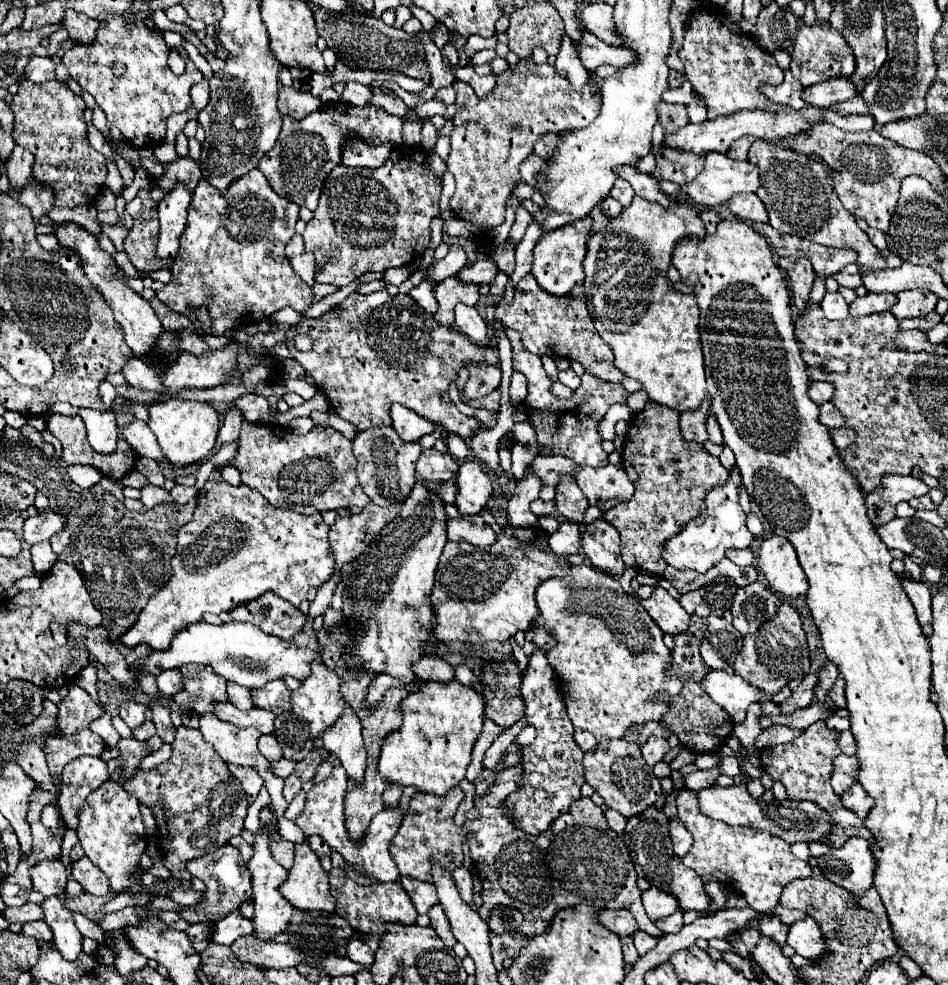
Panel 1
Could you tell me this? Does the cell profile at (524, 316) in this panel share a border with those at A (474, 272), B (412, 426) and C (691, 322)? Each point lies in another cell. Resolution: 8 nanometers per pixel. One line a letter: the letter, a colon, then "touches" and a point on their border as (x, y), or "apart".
A: apart
B: apart
C: touches (600, 335)

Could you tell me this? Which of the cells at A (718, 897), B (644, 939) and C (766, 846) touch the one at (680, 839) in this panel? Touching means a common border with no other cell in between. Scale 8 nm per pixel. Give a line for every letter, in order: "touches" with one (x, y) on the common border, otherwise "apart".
A: apart
B: apart
C: touches (688, 831)

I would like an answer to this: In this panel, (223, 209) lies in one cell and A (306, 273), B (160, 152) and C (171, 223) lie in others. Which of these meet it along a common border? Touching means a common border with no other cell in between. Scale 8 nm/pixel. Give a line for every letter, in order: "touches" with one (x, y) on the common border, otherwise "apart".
A: touches (298, 274)
B: apart
C: touches (185, 225)

